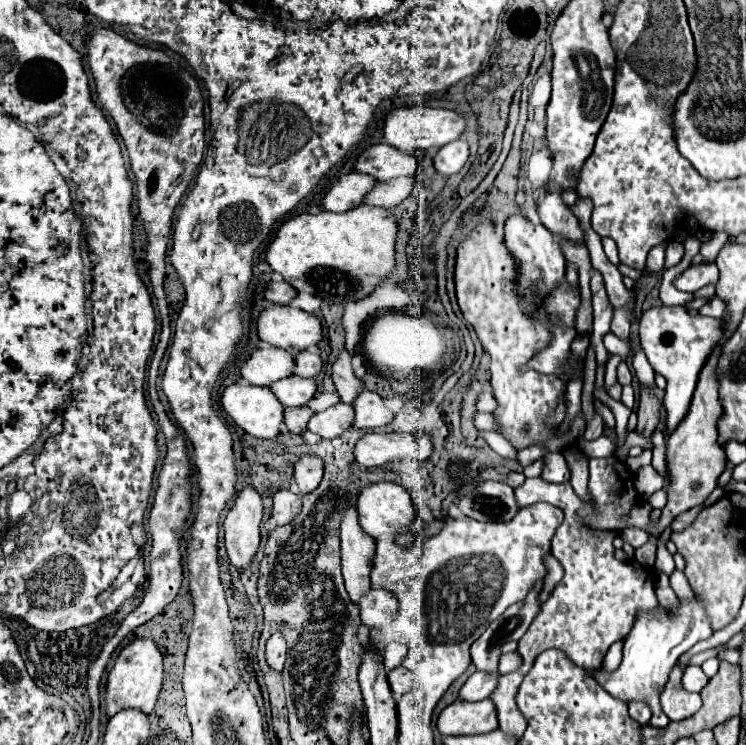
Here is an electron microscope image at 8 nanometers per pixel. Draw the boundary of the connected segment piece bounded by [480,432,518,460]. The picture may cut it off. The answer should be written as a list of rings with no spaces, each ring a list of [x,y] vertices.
[[[480,432],[480,436],[488,442],[488,446],[500,454],[502,458],[506,460],[516,460],[518,458],[518,450],[502,436],[502,434],[496,434],[496,432]]]

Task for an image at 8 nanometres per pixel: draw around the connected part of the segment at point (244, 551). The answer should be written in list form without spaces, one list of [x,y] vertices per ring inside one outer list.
[[[248,486],[244,488],[224,518],[226,554],[238,572],[244,572],[260,548],[262,498]]]

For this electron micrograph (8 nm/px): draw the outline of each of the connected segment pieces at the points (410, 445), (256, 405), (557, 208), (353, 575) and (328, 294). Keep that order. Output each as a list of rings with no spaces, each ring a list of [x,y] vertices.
[[[366,434],[356,442],[354,458],[360,468],[378,468],[384,464],[398,464],[402,460],[426,462],[434,452],[434,444],[426,434]]]
[[[232,384],[222,394],[222,406],[232,420],[256,438],[276,438],[284,424],[284,406],[270,388]]]
[[[556,184],[550,186],[544,202],[538,204],[540,220],[560,240],[570,240],[570,242],[576,242],[576,244],[586,244],[584,232],[580,228],[580,222],[572,214],[572,210],[562,204],[560,192],[562,192],[562,188],[556,188]]]
[[[350,506],[344,512],[344,520],[340,526],[340,538],[342,538],[342,576],[348,590],[348,596],[354,604],[360,604],[360,600],[370,590],[370,570],[372,570],[372,556],[374,556],[374,540],[370,536],[364,536],[356,508]]]
[[[362,204],[344,214],[320,212],[320,214],[300,214],[282,224],[276,238],[268,246],[266,260],[270,268],[284,276],[288,284],[292,284],[298,292],[308,292],[320,296],[322,300],[330,300],[334,304],[344,304],[348,300],[362,300],[370,296],[396,268],[396,236],[398,222],[396,216],[380,206]]]

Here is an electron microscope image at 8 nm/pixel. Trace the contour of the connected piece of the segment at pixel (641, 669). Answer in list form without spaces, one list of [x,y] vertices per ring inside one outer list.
[[[698,600],[692,604],[682,604],[678,608],[676,616],[670,616],[662,606],[654,614],[644,614],[636,618],[636,626],[628,634],[628,640],[624,640],[624,658],[618,670],[612,674],[600,670],[594,670],[592,676],[604,686],[606,692],[610,692],[616,700],[622,700],[626,704],[630,702],[644,702],[652,710],[652,726],[668,726],[668,718],[662,712],[660,706],[660,694],[670,678],[672,668],[676,666],[678,658],[690,650],[698,640],[706,640],[712,636],[712,628],[708,624],[706,612]]]

